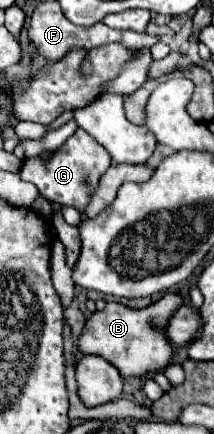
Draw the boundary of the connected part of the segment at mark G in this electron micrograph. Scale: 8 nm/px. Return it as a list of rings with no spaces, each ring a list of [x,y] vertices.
[[[81,127],[63,143],[63,147],[59,147],[57,151],[51,153],[49,159],[43,157],[29,157],[23,161],[23,167],[19,171],[23,181],[29,181],[33,185],[37,185],[39,193],[43,197],[47,197],[53,203],[59,205],[71,205],[77,211],[83,211],[91,191],[95,189],[99,177],[109,169],[111,165],[111,155],[107,153],[105,147],[97,145],[89,133],[85,133]]]

